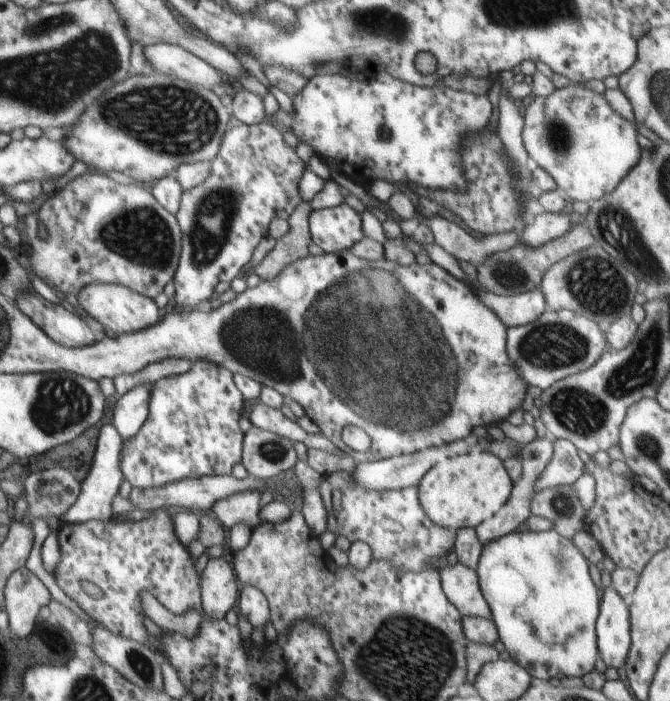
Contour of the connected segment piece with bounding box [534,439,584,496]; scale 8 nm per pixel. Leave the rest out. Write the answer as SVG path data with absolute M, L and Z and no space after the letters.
M555 439L552 460L538 476L534 484L534 496L546 488L572 485L583 474L584 464L576 446L566 439Z

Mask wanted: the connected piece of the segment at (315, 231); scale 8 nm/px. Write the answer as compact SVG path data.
M346 202L336 207L312 211L308 223L311 240L324 253L350 250L364 238L362 216Z

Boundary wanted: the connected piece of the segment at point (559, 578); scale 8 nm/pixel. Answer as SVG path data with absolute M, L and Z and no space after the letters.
M554 529L510 532L483 546L476 572L499 640L513 662L518 662L530 676L539 680L580 678L595 670L599 656L595 623L601 600L590 575L589 562L569 538Z

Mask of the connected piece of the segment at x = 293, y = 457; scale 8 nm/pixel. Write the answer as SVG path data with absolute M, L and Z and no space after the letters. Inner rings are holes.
M253 426L244 434L241 464L249 476L268 480L294 468L298 456L292 441Z

